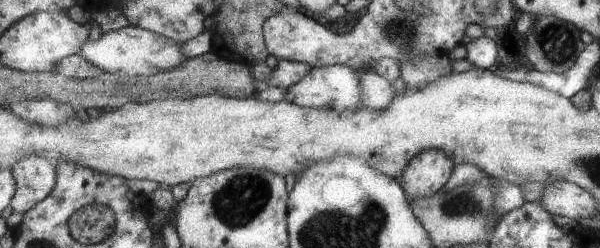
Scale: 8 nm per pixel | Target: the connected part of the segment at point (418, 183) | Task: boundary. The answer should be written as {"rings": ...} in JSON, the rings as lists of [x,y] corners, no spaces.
{"rings":[[[426,150],[413,160],[404,173],[408,197],[423,198],[444,191],[457,163],[444,150]]]}

